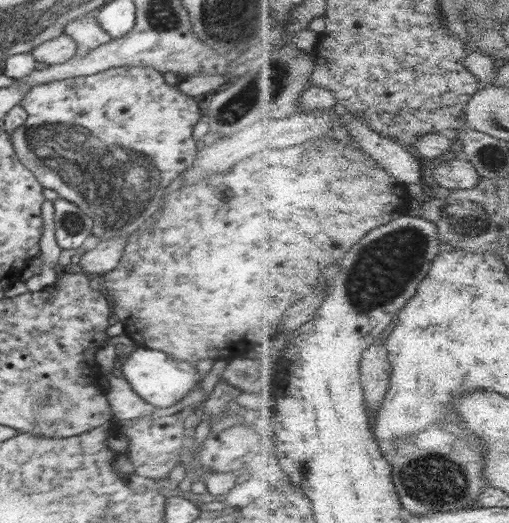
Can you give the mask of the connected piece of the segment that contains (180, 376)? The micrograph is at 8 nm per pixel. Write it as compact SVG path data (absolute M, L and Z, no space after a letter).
M137 349L121 368L129 388L141 399L155 407L164 408L175 405L201 382L202 377L193 364L176 360L173 356L153 349Z

